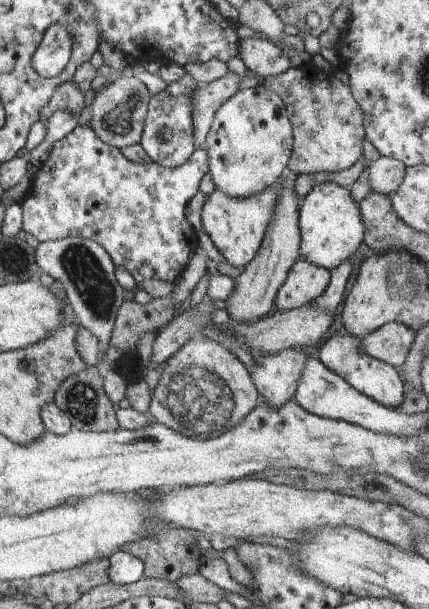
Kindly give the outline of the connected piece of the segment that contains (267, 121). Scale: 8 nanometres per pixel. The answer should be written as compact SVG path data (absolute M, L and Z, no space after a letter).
M262 84L240 91L216 113L205 144L215 189L234 199L248 199L276 186L289 168L294 143L287 106L278 92Z

